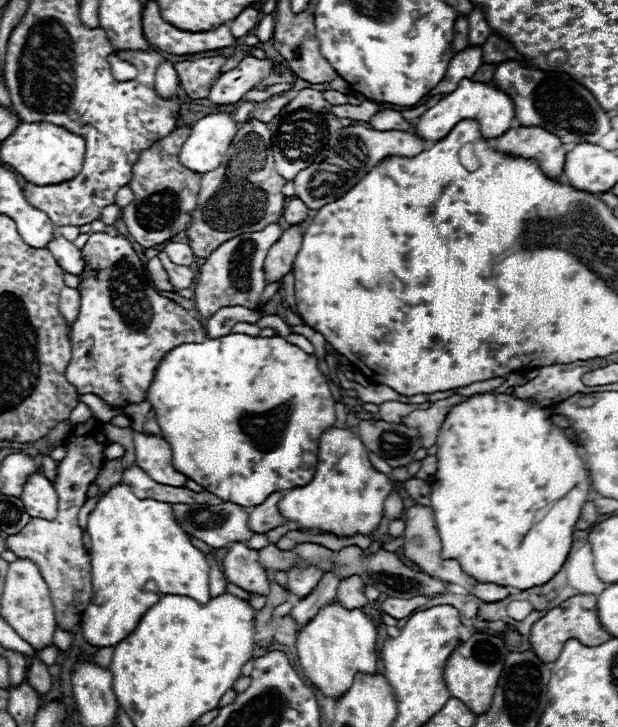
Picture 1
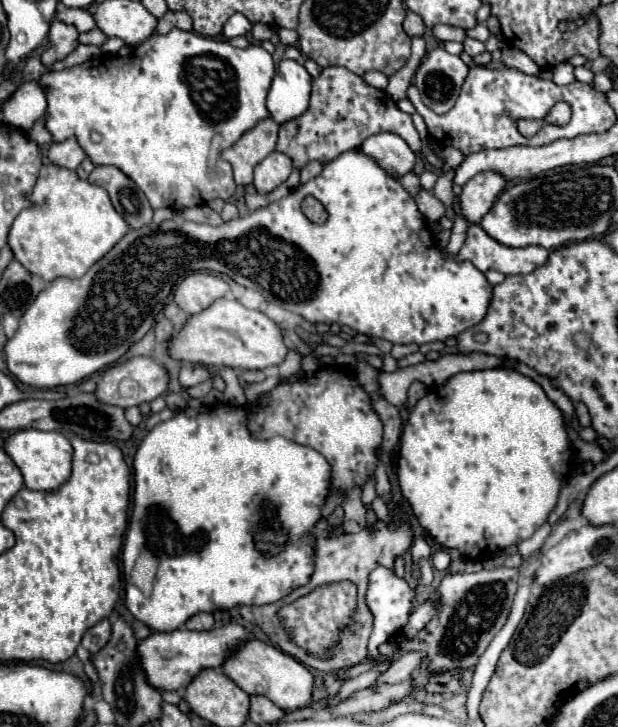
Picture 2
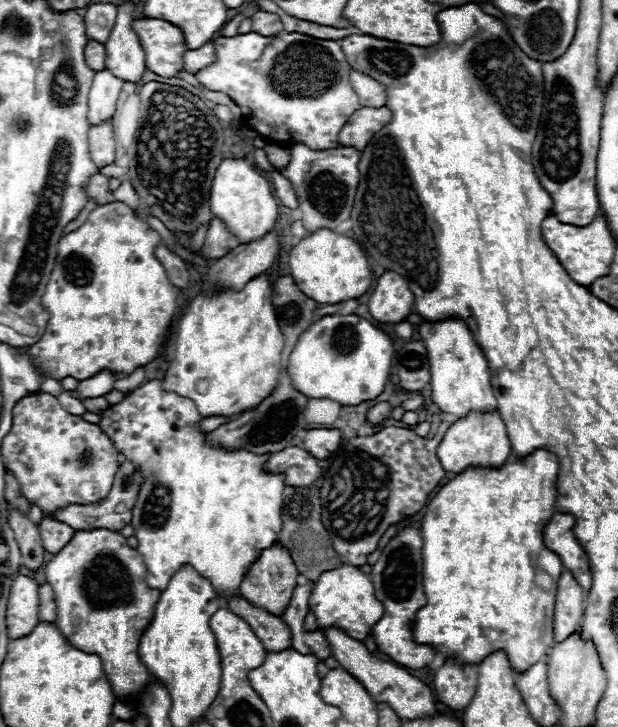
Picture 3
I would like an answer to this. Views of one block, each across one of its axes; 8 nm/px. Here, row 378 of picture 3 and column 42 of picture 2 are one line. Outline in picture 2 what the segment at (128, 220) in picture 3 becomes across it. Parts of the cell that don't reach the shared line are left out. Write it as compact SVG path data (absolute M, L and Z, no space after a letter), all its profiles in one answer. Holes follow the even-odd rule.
M54 20L50 26L50 34L46 40L46 52L42 54L42 62L46 66L52 66L56 60L66 58L76 46L78 46L78 30L74 26L68 26L64 22ZM172 30L168 34L154 34L150 36L144 44L140 44L138 48L132 50L130 56L120 58L120 56L112 56L112 54L104 54L98 58L92 58L80 66L74 66L70 70L62 70L62 72L50 72L44 74L40 78L40 84L48 90L48 116L46 116L46 128L50 130L50 134L54 136L54 142L62 142L66 138L76 136L80 146L84 148L86 156L96 164L110 164L120 168L124 174L128 174L128 178L132 178L136 182L136 186L140 186L140 190L146 194L148 202L152 208L172 208L172 210L182 210L188 206L200 206L206 204L208 200L214 198L230 198L236 192L236 184L232 178L232 166L222 158L220 152L230 148L234 142L238 142L238 138L252 130L258 122L262 122L264 118L268 118L268 108L266 108L266 94L270 88L274 76L274 60L272 56L262 48L262 46L250 46L250 48L236 48L228 42L224 42L222 38L206 38L200 36L196 32L184 32L184 30Z

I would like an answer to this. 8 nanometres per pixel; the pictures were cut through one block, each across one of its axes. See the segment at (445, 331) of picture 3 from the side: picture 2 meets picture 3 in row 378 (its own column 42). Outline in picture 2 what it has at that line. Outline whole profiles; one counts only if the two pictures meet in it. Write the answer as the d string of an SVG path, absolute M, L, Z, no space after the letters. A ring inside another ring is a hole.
M20 430L6 440L6 452L22 470L24 486L30 490L54 490L62 486L72 474L72 444L60 432Z

